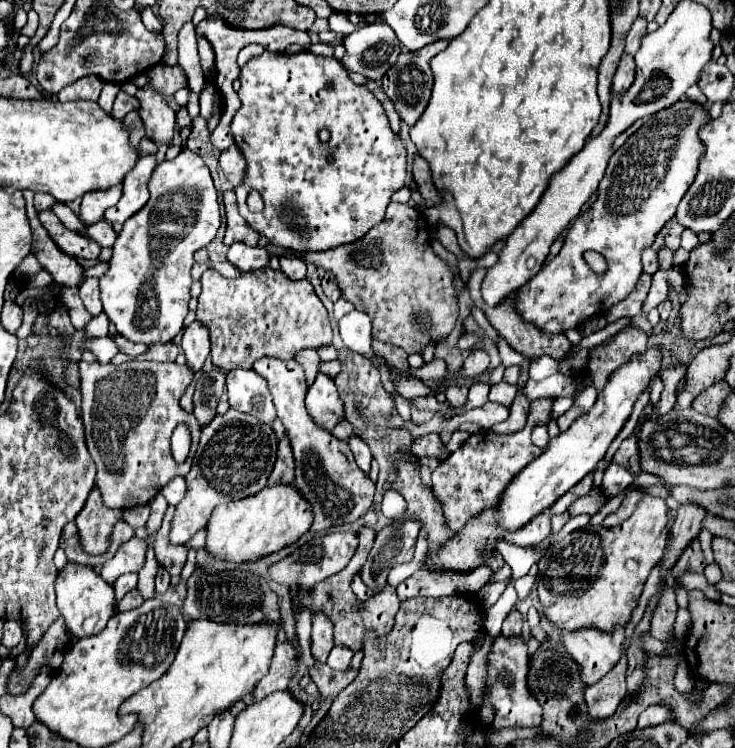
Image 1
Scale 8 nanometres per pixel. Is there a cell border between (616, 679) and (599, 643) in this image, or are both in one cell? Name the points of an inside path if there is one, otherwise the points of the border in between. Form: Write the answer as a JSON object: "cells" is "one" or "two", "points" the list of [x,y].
{"cells":"two","points":[[585,687],[595,685],[604,675],[612,671],[625,651]]}

